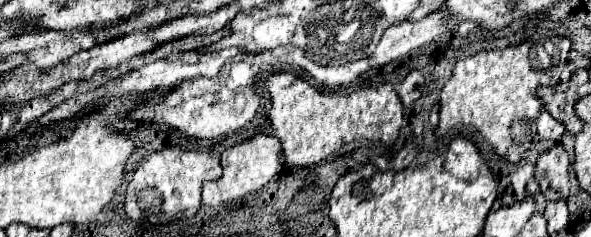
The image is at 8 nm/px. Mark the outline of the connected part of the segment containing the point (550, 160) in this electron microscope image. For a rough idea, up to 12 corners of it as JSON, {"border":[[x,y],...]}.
{"border":[[560,144],[538,156],[534,178],[546,200],[568,198],[570,158]]}

